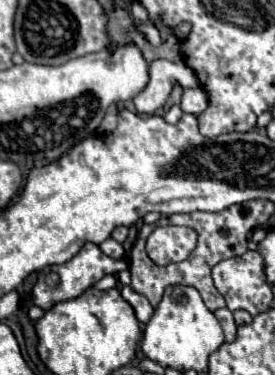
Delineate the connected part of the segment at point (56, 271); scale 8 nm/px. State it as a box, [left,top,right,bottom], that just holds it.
[33,243,127,311]

